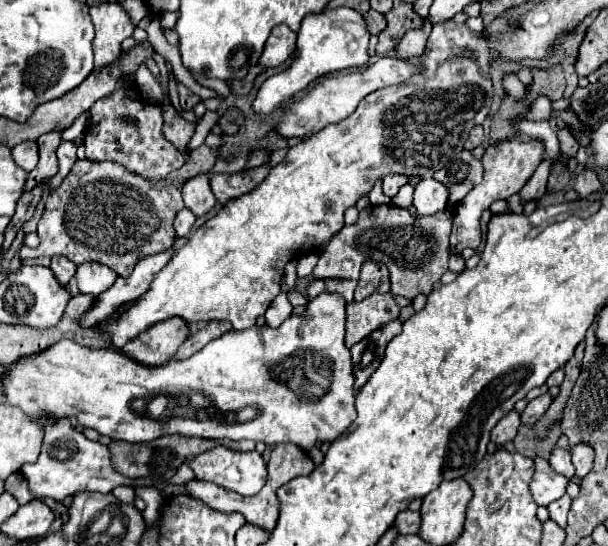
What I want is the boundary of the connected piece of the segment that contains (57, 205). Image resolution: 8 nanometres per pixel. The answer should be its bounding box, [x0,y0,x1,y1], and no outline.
[20,145,216,277]

